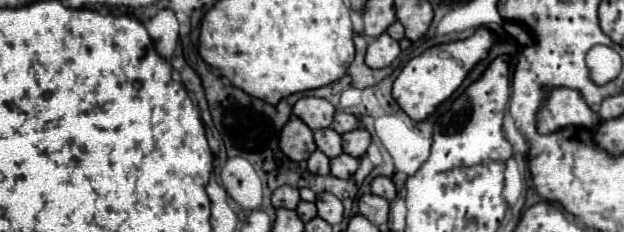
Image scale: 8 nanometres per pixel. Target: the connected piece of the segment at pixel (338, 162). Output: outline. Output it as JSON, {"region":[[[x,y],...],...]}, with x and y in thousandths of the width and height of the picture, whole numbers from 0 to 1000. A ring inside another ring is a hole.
{"region":[[[548,659],[548,668],[535,677],[535,685],[529,694],[529,711],[532,711],[532,754],[535,754],[535,763],[542,763],[542,772],[561,772],[561,763],[571,746],[577,694],[574,694],[571,677],[564,677],[564,668]]]}

